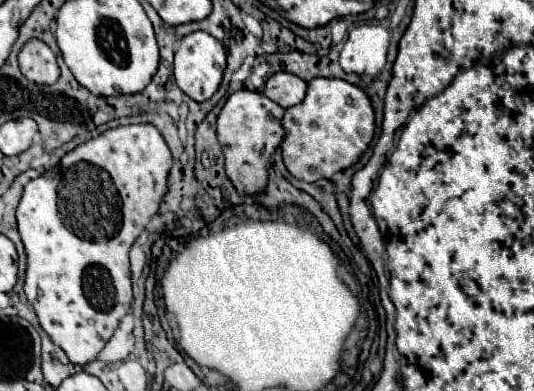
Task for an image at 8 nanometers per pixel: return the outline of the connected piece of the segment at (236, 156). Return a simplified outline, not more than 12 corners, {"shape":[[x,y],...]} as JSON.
{"shape":[[240,89],[218,115],[226,175],[242,195],[266,187],[284,109]]}

